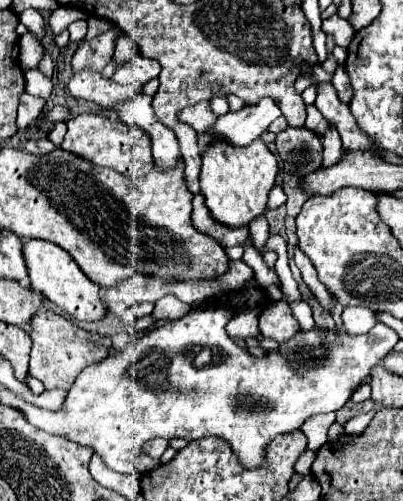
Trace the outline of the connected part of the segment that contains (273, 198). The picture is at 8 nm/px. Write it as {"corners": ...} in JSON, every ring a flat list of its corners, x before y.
{"corners":[[275,185,275,187,269,191,269,201,267,201,267,207,269,207,269,209,275,209,275,207,283,205,285,201,287,201,287,197,285,197,283,187,281,187,281,185]]}

